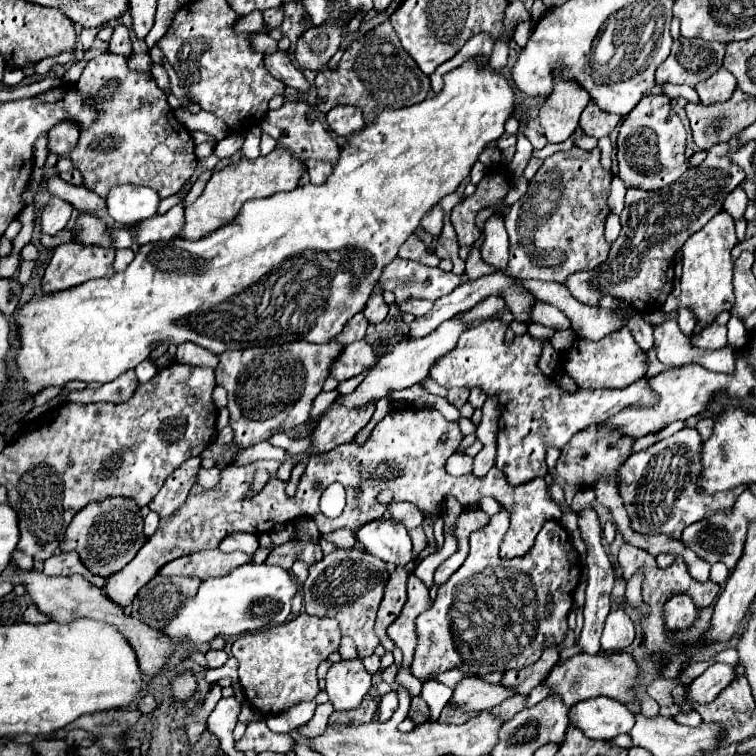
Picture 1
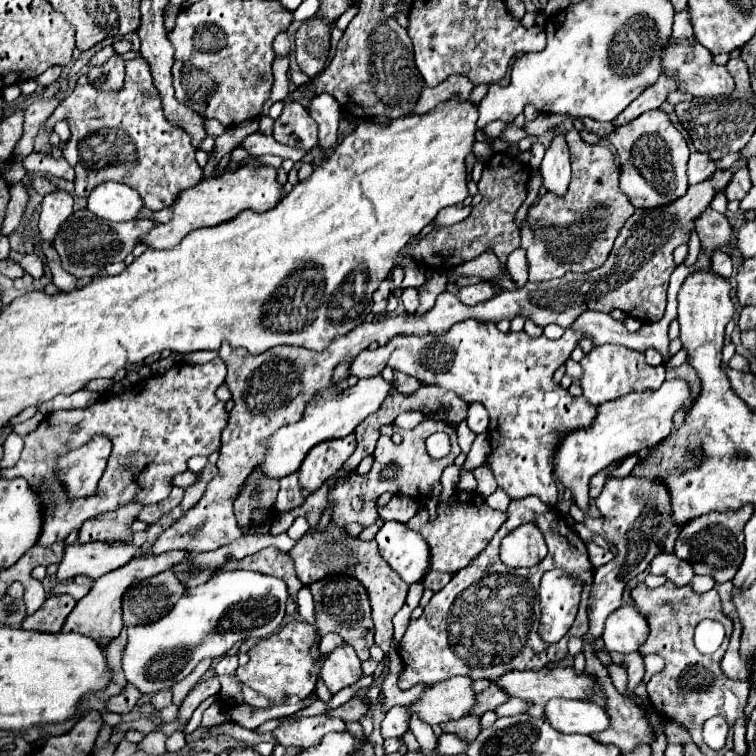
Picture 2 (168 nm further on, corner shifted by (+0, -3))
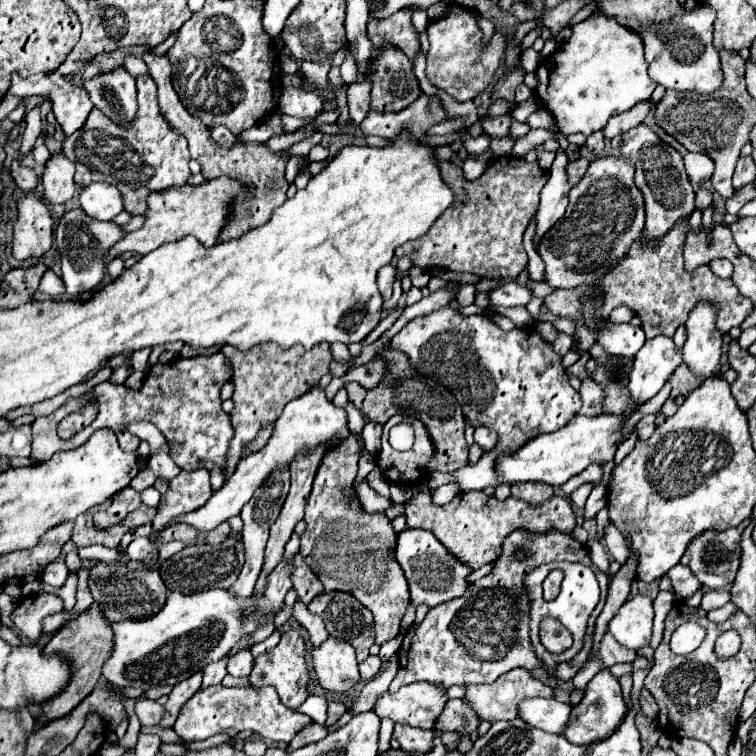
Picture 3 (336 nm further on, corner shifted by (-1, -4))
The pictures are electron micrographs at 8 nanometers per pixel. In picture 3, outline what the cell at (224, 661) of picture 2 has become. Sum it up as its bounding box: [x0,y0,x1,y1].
[228,650,254,676]

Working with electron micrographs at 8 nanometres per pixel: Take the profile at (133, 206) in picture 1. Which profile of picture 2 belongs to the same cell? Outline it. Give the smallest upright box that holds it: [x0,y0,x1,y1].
[87,181,143,221]

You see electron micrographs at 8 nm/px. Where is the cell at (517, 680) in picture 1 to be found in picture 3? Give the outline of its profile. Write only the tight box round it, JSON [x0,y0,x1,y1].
[436,700,478,734]

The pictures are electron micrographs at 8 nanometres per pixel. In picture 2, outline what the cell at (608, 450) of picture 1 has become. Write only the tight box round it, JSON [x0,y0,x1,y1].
[649,553,695,587]

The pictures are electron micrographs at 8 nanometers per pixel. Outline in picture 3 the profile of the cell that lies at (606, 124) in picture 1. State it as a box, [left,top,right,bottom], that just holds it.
[586,130,604,154]

